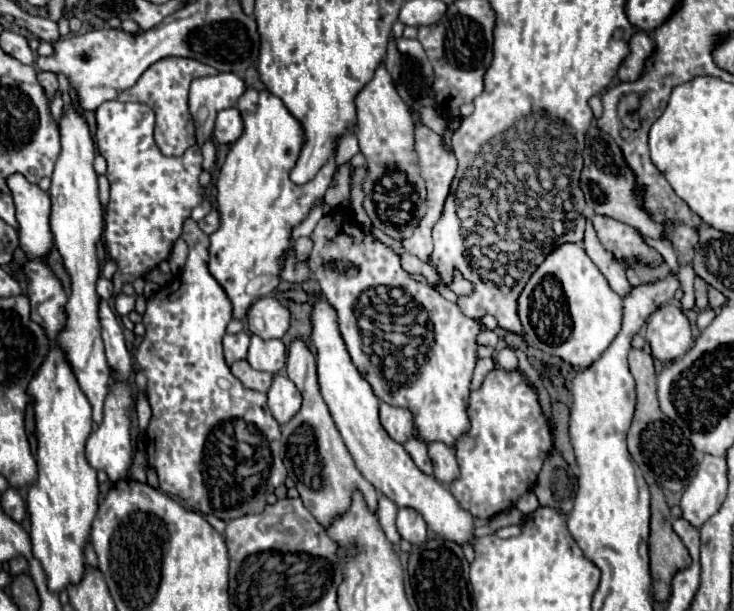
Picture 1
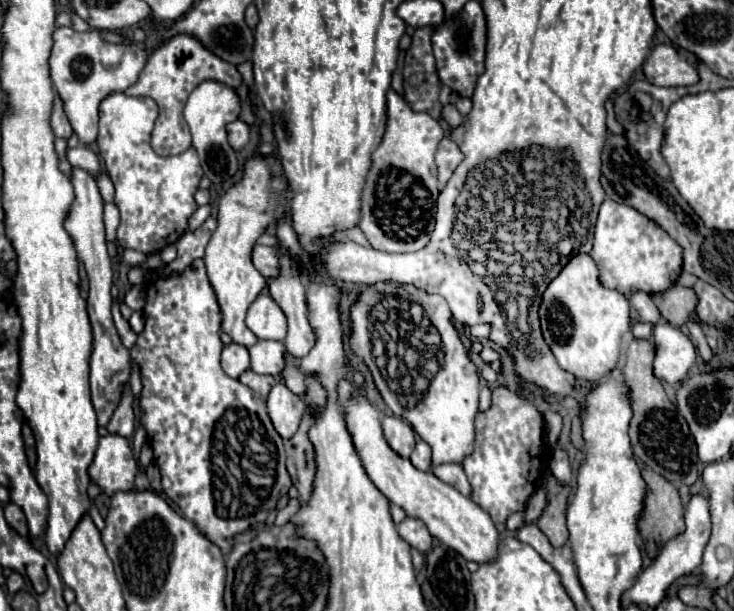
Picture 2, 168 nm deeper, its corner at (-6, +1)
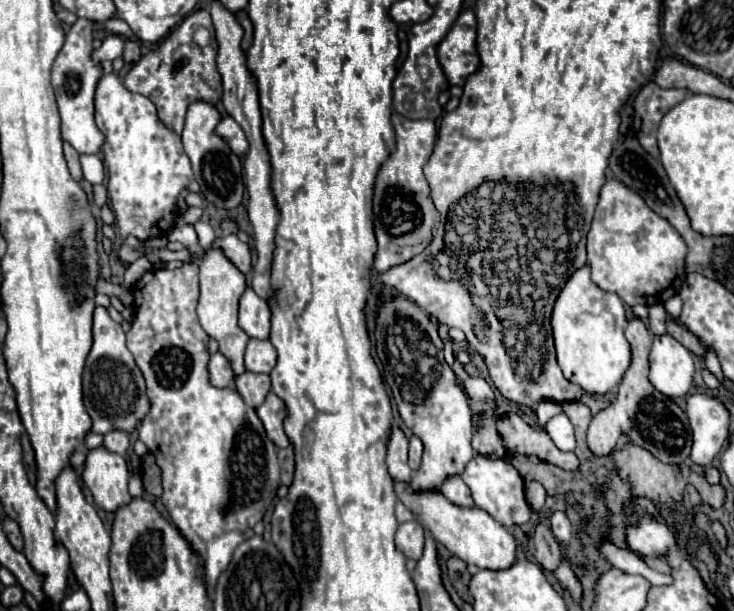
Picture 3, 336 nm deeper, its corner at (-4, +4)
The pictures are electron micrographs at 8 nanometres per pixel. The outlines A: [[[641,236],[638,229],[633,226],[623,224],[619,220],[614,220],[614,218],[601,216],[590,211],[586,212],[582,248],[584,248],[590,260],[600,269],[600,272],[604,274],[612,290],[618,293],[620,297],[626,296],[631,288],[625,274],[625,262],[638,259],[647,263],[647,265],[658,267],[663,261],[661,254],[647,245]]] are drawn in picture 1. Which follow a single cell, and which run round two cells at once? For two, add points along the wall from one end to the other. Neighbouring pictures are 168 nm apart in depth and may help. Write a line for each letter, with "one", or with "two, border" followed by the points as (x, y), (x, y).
A: two, border (586, 218), (593, 226), (598, 240), (619, 260), (624, 262)

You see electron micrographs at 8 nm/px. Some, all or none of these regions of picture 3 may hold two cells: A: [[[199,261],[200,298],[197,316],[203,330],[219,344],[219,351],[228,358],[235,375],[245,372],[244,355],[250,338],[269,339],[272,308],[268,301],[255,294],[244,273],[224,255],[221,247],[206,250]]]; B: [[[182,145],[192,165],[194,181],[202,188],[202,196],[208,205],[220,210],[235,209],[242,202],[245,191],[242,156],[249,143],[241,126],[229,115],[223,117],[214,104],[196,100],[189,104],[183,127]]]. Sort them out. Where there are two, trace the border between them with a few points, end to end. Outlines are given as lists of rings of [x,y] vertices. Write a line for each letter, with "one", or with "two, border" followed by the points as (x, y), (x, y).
A: two, border (249, 286), (239, 297), (237, 324), (250, 337)
B: two, border (223, 117), (215, 126), (214, 131), (236, 154), (241, 156)

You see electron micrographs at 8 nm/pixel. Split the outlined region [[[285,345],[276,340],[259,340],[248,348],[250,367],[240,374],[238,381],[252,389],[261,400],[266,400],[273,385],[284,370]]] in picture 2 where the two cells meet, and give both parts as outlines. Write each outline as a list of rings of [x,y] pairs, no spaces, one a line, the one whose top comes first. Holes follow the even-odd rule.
[[[259,340],[248,348],[250,355],[250,369],[260,375],[272,375],[280,379],[284,370],[285,345],[276,340]]]
[[[249,368],[247,371],[240,374],[238,381],[243,385],[250,387],[252,391],[260,396],[261,400],[266,400],[272,386],[276,385],[279,379],[274,378],[272,375],[260,375],[254,373],[254,371]]]

